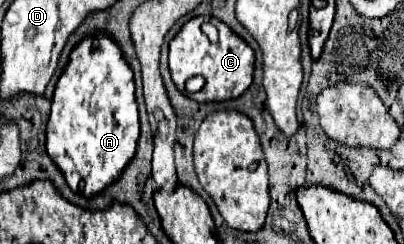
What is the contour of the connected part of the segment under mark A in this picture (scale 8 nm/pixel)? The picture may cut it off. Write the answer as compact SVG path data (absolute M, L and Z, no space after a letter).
M89 36L73 52L59 78L45 130L45 148L69 188L85 198L101 194L113 184L135 156L139 112L133 72L107 36Z

